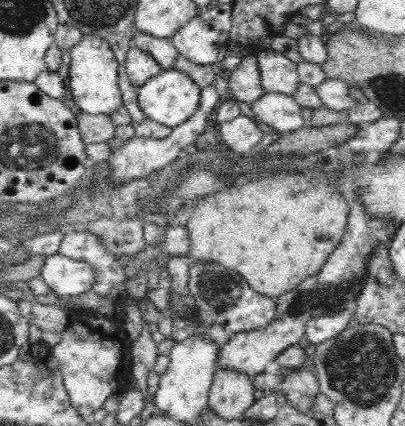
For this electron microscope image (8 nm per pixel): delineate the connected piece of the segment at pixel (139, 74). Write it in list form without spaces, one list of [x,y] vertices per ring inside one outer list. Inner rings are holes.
[[[132,45],[128,49],[124,68],[131,84],[136,87],[142,86],[163,71],[162,65],[150,53],[140,50],[136,45]]]

